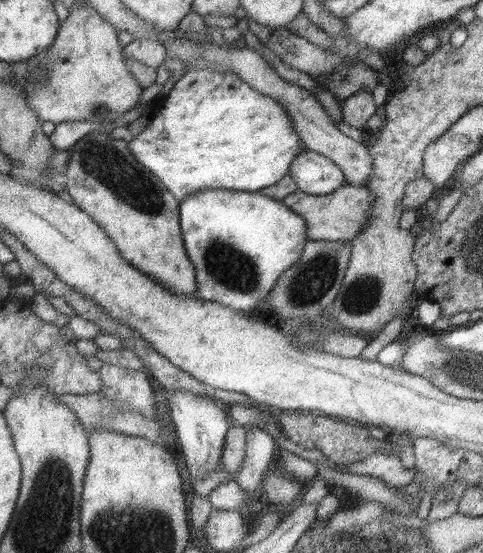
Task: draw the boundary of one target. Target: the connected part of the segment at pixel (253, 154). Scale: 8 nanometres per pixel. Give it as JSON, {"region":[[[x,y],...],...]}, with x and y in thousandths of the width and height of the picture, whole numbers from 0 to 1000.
{"region":[[[427,123],[420,127],[385,127],[377,139],[369,143],[348,170],[335,174],[337,186],[327,201],[311,206],[308,224],[273,255],[263,257],[271,278],[288,297],[308,306],[352,349],[373,363],[385,351],[408,347],[416,342],[474,342],[489,345],[526,347],[557,335],[567,335],[584,324],[584,318],[598,313],[602,291],[627,271],[627,260],[615,246],[615,237],[607,228],[607,215],[592,208],[592,201],[582,197],[580,186],[571,186],[563,175],[551,175],[545,168],[522,161],[511,150],[476,130],[455,132],[451,127]]]}

